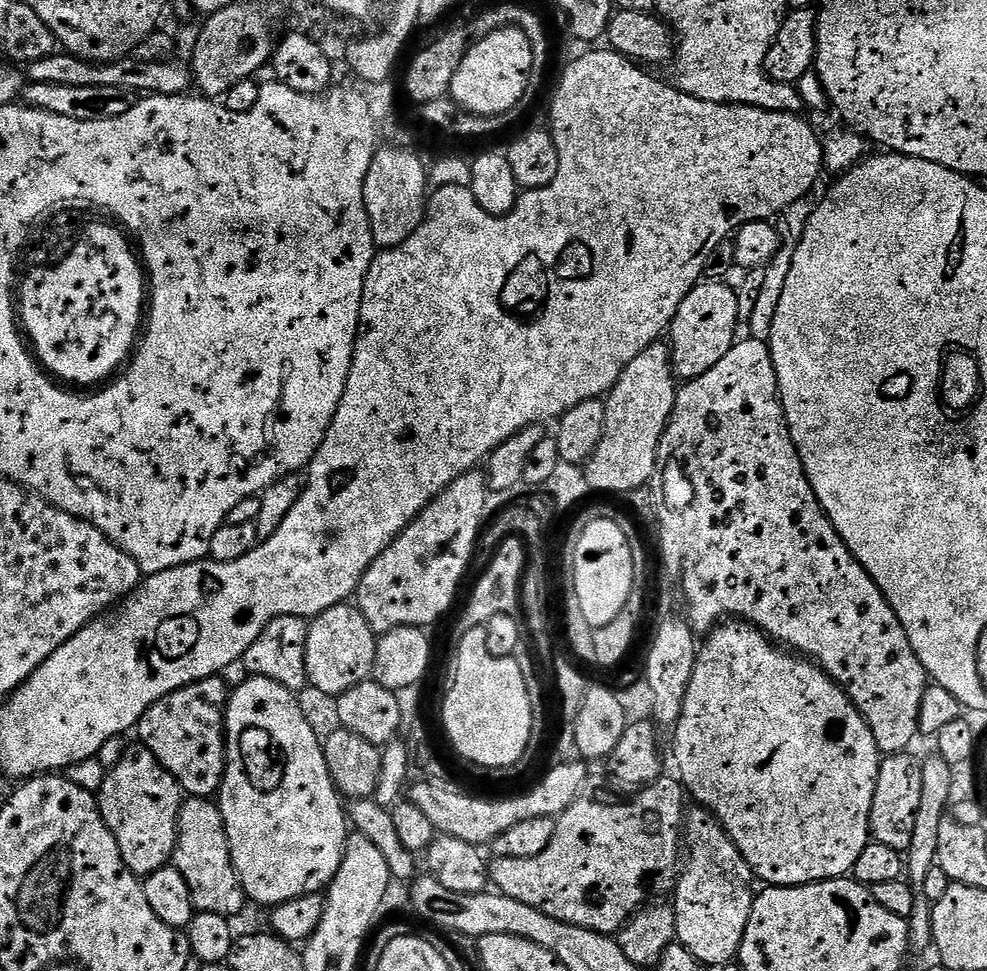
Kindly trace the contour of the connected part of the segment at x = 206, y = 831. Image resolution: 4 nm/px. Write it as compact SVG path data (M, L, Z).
M188 796L180 806L180 829L172 864L186 878L190 898L194 898L197 913L209 912L235 918L246 905L244 887L232 864L230 842L222 818L222 810L215 799L207 796Z

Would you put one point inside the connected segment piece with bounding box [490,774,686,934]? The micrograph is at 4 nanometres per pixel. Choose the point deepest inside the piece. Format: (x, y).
(607, 856)

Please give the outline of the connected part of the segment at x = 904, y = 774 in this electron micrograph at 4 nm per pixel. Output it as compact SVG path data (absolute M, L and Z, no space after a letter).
M911 751L893 752L880 762L878 782L874 786L874 802L870 806L871 839L882 846L890 846L900 853L907 853L914 838L914 824L918 804L922 802L922 760Z

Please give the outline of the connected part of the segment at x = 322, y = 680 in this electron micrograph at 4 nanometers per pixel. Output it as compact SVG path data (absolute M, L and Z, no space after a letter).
M345 602L318 614L309 623L306 638L306 674L308 684L324 696L335 698L355 684L369 679L374 666L377 633L366 622L355 603Z

